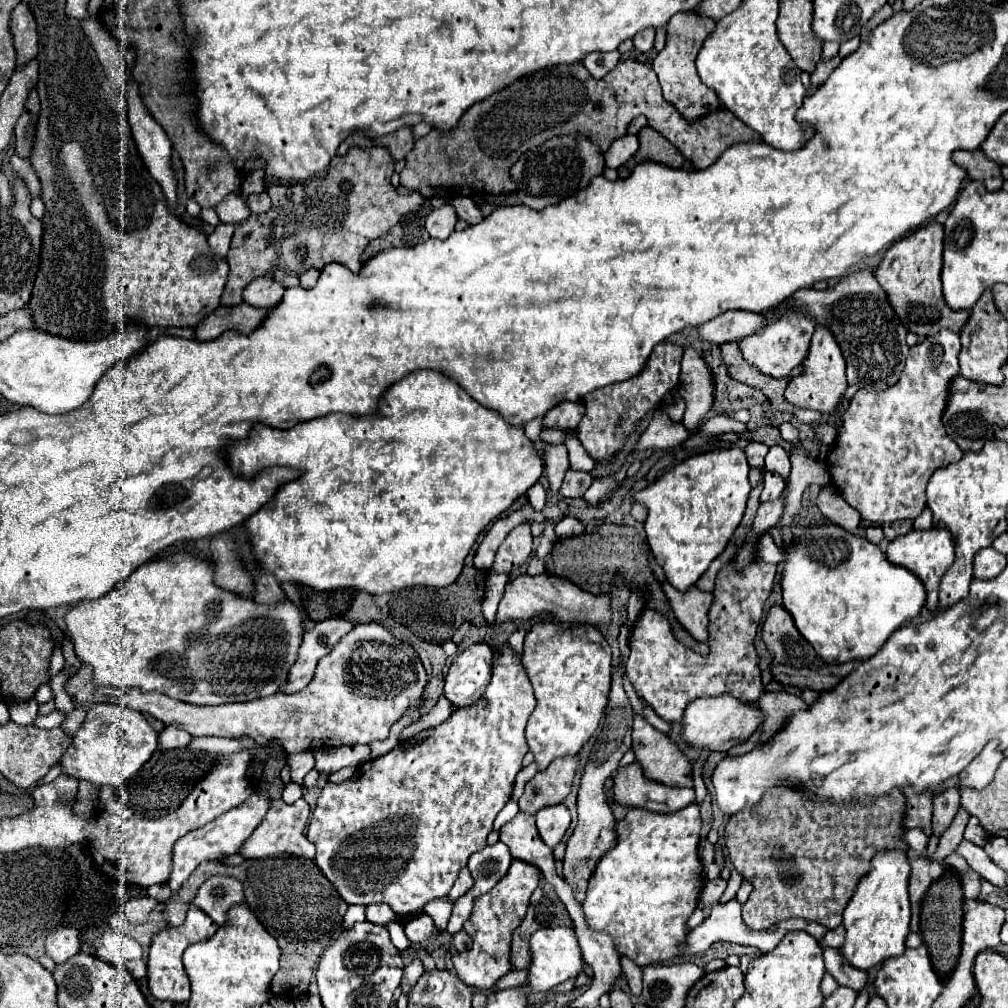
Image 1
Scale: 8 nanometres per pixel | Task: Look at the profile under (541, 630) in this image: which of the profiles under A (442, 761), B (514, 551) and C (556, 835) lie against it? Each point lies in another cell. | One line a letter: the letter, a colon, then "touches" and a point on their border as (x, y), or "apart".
A: touches (534, 698)
B: apart
C: apart

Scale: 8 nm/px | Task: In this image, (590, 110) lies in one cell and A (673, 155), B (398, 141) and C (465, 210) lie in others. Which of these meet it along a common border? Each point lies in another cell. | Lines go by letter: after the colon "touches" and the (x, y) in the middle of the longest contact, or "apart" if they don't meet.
A: touches (668, 140)
B: touches (410, 149)
C: touches (459, 196)

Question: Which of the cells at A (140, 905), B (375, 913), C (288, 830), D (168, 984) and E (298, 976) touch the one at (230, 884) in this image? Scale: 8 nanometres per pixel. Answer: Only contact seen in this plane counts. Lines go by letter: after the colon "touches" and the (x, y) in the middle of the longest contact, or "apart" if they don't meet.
A: apart
B: apart
C: apart
D: touches (206, 914)
E: touches (225, 875)

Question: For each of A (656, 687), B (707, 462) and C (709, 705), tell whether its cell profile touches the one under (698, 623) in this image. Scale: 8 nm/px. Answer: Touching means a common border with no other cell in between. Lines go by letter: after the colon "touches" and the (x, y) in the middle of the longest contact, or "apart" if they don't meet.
A: touches (708, 616)
B: touches (676, 588)
C: apart

